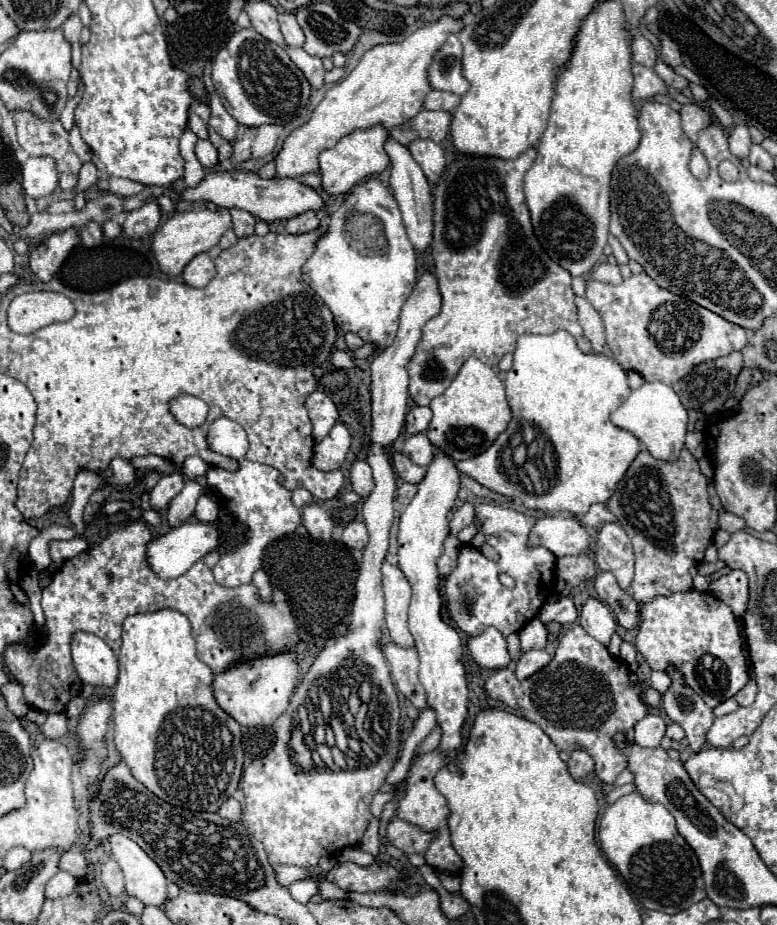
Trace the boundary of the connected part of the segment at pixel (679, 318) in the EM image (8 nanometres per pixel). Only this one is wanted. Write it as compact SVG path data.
M646 273L632 275L620 285L588 281L586 299L602 313L608 349L626 369L638 371L646 381L672 385L694 365L728 355L746 345L746 329L732 325L724 317L684 299L668 289L660 289Z

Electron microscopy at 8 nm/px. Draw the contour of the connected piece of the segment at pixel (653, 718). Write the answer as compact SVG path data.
M648 713L644 719L636 723L634 731L636 731L636 743L640 747L658 747L666 733L666 723L660 715Z

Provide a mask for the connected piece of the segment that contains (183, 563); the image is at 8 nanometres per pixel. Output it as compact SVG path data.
M182 523L176 529L170 529L166 535L156 537L152 543L148 543L148 563L152 571L162 579L172 579L184 575L196 561L200 561L204 555L220 547L220 531L212 523Z

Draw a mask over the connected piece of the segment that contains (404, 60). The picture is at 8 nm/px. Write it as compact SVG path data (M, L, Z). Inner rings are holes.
M442 17L440 21L414 31L402 43L376 45L374 49L366 51L354 71L326 91L324 99L314 109L314 115L286 137L280 153L276 155L274 179L318 173L320 151L332 149L344 135L356 129L368 129L376 123L396 127L410 121L422 109L422 99L428 95L428 91L432 91L426 79L426 69L432 61L432 55L444 45L448 35L458 33L460 29L462 21Z

